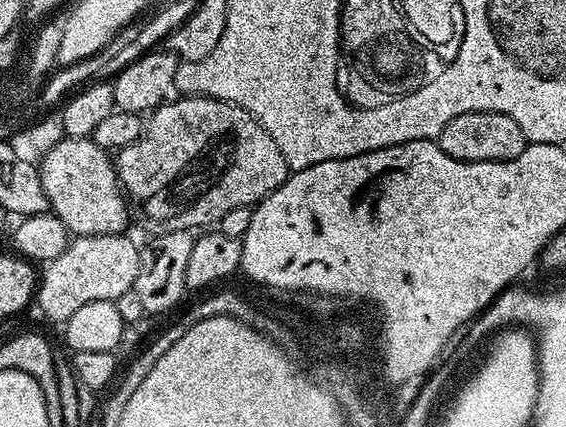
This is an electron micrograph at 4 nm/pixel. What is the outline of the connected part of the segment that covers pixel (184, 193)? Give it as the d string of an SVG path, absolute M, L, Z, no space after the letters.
M181 96L166 99L157 105L152 112L148 113L141 129L141 135L133 140L126 148L120 149L116 153L115 163L117 166L117 179L128 199L130 201L141 199L141 204L145 207L145 216L149 220L165 220L164 227L172 230L175 228L184 228L186 230L197 230L200 224L216 222L221 219L227 210L233 210L235 206L253 206L265 199L269 193L276 190L284 180L288 180L291 175L291 169L283 158L279 146L271 142L271 134L263 130L263 126L247 110L243 110L237 104L232 104L226 100L216 100L210 96Z

